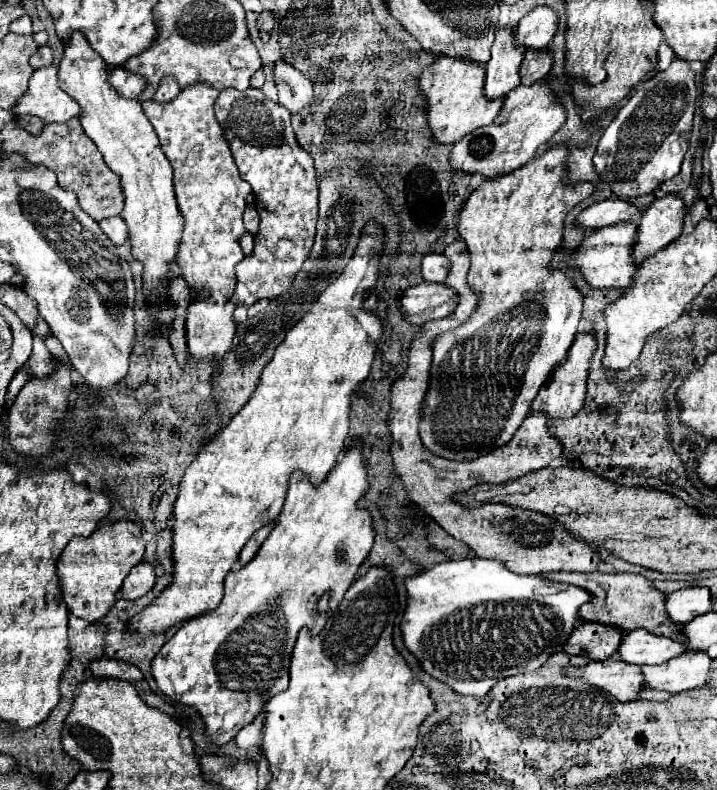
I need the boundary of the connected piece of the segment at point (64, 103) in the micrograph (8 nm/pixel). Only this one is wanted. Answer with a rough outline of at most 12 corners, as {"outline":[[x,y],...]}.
{"outline":[[40,68],[12,106],[14,116],[44,124],[80,118],[80,106],[56,82]]}

